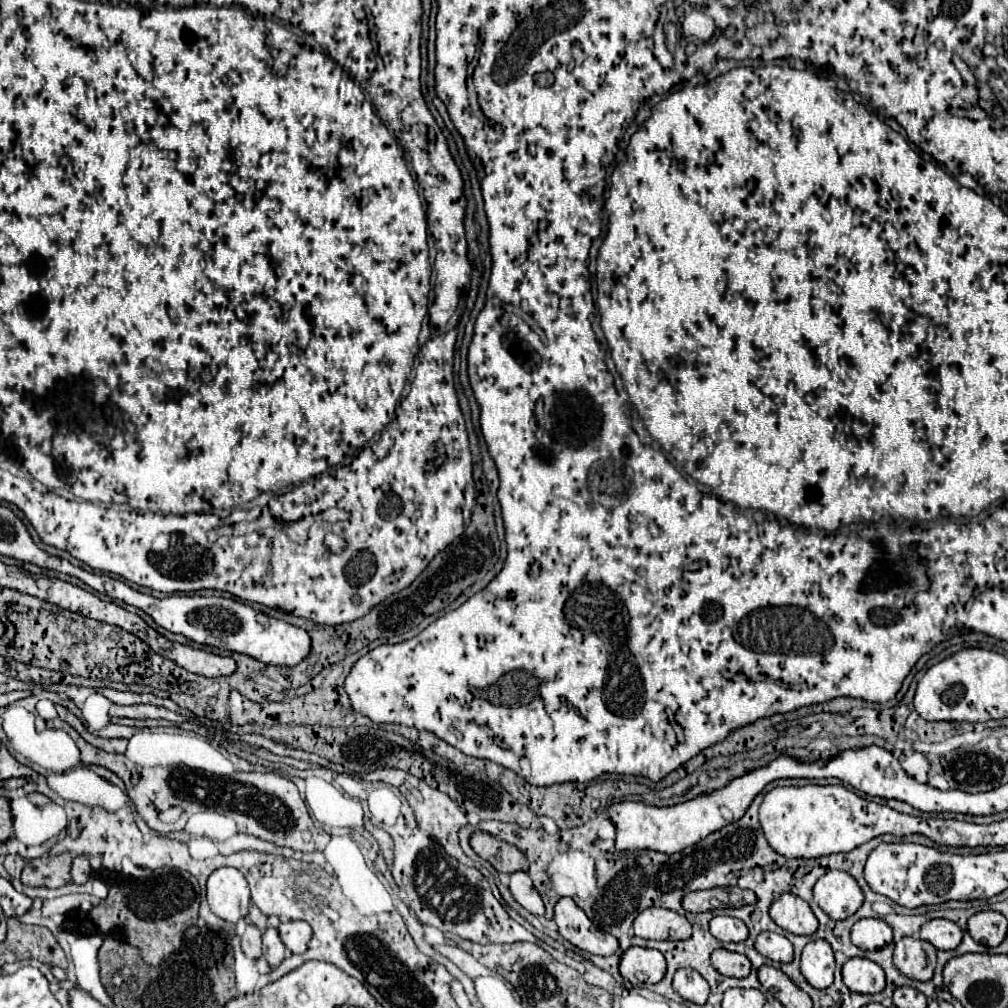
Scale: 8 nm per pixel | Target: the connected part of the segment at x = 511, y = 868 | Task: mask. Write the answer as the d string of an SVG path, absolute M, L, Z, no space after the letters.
M473 832L471 834L471 848L485 860L489 860L497 872L505 872L505 874L513 874L517 870L527 870L529 868L529 862L525 858L525 854L505 842L505 840L499 840L495 836L491 836L489 832Z

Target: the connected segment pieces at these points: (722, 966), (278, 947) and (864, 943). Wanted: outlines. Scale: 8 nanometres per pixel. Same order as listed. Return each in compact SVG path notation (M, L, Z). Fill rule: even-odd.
M725 948L715 950L711 954L711 962L719 974L731 976L731 978L745 978L751 970L749 958L745 958L743 954L737 954L737 952L729 952Z
M267 928L263 932L263 956L267 958L269 966L277 966L285 958L285 946L279 938L277 928Z
M863 918L851 928L851 942L863 950L877 950L893 940L893 928L881 918Z

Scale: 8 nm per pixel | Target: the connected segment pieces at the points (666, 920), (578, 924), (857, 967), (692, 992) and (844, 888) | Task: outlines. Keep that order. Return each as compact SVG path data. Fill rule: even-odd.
M665 908L643 910L633 922L633 930L645 940L685 940L691 936L689 920Z
M561 898L553 912L553 922L557 924L559 934L573 946L599 956L609 956L619 948L617 938L597 928L571 898Z
M851 958L843 964L843 982L859 994L877 994L885 988L885 972L869 958Z
M681 968L673 976L673 990L689 1002L705 1004L709 996L709 984L707 980L693 968Z
M829 870L823 874L817 880L813 894L821 910L833 920L843 920L855 914L863 904L863 892L857 880L841 870Z

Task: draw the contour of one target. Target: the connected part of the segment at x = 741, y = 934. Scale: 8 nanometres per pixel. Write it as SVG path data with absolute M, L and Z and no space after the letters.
M715 916L711 920L711 934L721 942L743 942L747 938L747 926L739 918Z

